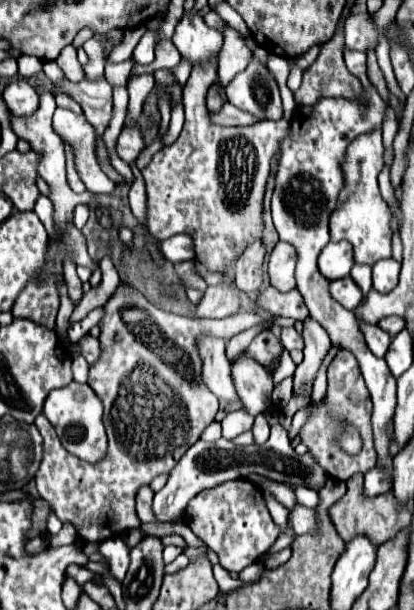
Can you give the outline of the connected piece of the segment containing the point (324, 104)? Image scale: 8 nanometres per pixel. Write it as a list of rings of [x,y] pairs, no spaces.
[[[345,50],[343,56],[345,56],[347,70],[361,80],[363,92],[367,92],[367,96],[363,96],[363,100],[323,98],[315,106],[295,108],[289,136],[281,142],[281,158],[279,158],[277,186],[271,200],[271,212],[273,212],[273,224],[279,232],[279,240],[291,244],[297,252],[297,268],[295,268],[297,290],[301,292],[311,318],[315,318],[327,330],[333,344],[349,350],[359,362],[361,374],[365,378],[365,384],[373,400],[371,422],[373,422],[379,464],[385,464],[387,472],[393,474],[393,462],[387,456],[387,446],[389,446],[387,424],[391,422],[397,404],[395,378],[391,376],[385,360],[373,356],[373,352],[367,348],[363,334],[357,326],[355,314],[351,310],[345,310],[341,304],[337,304],[331,298],[329,282],[319,274],[317,268],[317,256],[329,242],[329,214],[335,210],[337,194],[343,188],[341,162],[345,158],[345,150],[359,134],[381,128],[383,114],[385,114],[385,102],[381,100],[381,96],[377,94],[377,90],[367,78],[365,52]]]

